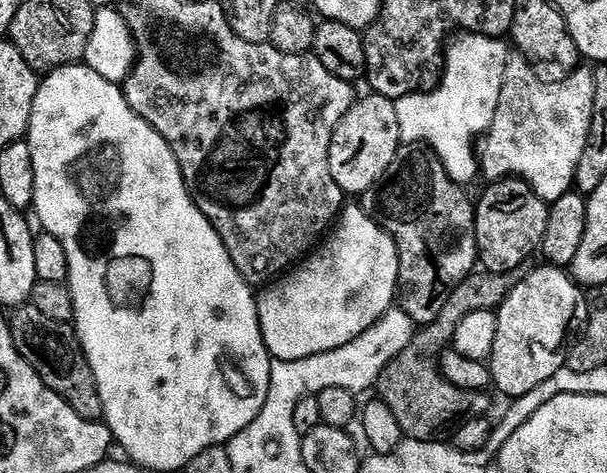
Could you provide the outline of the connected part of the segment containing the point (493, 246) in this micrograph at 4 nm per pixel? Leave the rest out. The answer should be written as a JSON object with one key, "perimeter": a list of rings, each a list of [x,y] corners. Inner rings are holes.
{"perimeter":[[[500,178],[489,185],[475,205],[478,260],[488,273],[518,272],[524,261],[542,246],[550,206],[520,178]]]}

